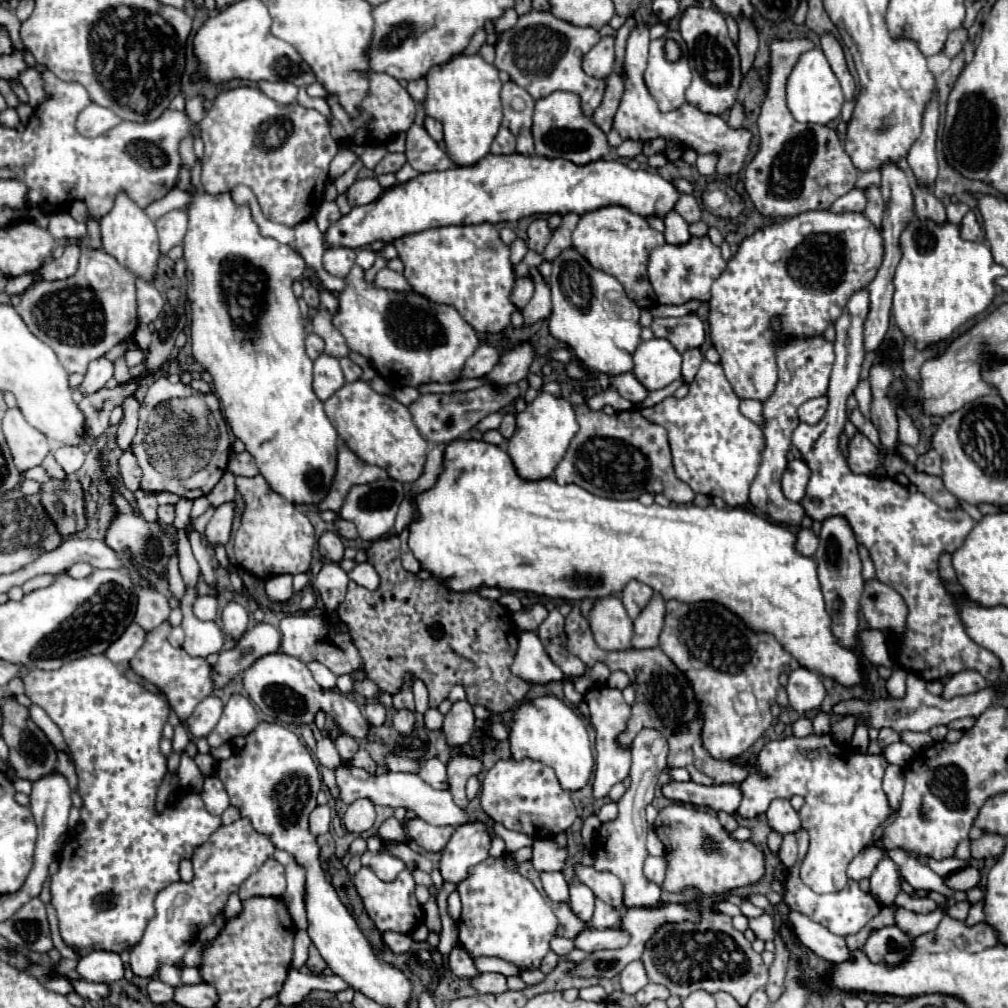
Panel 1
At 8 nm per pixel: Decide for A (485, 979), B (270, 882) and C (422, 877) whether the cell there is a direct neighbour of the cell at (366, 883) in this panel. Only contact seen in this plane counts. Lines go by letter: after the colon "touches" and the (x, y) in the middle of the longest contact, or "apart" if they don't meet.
A: apart
B: apart
C: touches (413, 877)

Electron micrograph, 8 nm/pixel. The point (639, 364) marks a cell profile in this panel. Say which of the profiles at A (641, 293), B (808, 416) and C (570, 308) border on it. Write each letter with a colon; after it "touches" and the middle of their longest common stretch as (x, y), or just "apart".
A: apart
B: apart
C: touches (632, 356)

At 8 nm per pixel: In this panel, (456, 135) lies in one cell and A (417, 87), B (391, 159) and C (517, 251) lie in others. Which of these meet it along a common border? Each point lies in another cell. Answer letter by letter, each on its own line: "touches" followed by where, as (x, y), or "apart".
A: touches (426, 90)
B: apart
C: apart

